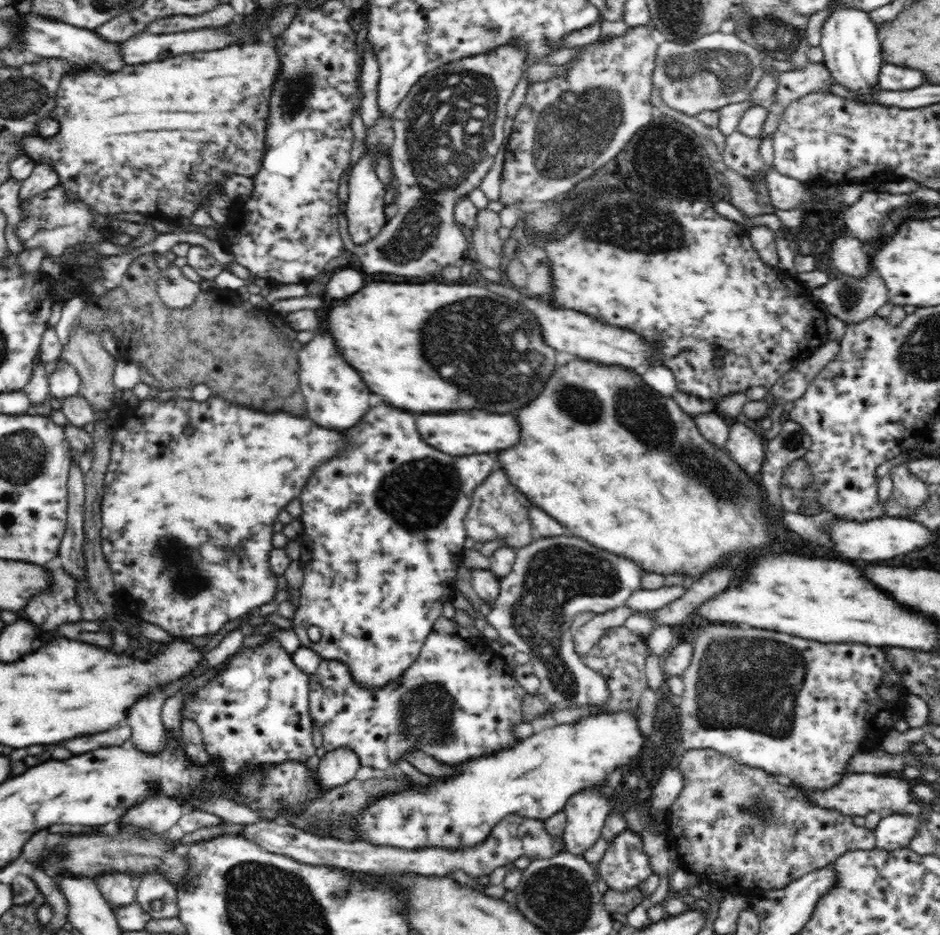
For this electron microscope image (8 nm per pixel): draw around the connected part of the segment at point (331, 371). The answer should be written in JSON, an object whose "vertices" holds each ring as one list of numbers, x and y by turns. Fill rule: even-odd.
{"vertices":[[330,333,314,334,310,342,299,346,297,357,300,391,312,422,328,429,348,429,369,412,371,392,356,369,342,357,342,353,338,353]]}

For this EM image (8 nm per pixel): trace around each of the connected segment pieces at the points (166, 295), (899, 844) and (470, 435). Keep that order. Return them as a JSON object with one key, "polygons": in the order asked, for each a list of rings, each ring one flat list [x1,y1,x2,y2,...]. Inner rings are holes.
{"polygons":[[[171,264,166,270,160,271,157,293,168,307,181,309,192,306,201,291,199,283,190,281,178,266]],[[892,814,884,816,872,831,875,836,875,848,882,851,896,851,898,848,909,848,912,838,918,834,924,819,916,814]],[[462,410,454,414,422,414,418,416,416,429,423,440,440,452,450,456,496,454,512,448,520,442,520,424,514,416,488,414,484,410]]]}

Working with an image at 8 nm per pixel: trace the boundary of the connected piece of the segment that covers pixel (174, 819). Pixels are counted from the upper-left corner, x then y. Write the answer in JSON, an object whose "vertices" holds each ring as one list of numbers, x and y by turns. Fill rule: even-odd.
{"vertices":[[150,794,136,806,127,810,116,824,122,826,136,826,136,828,150,828,151,834,164,834,180,820,187,811,178,801,160,794]]}

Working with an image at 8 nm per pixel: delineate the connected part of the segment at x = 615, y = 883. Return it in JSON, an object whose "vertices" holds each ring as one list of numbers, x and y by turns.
{"vertices":[[626,828,612,842,599,863,599,874,609,889,628,892,641,886,652,874,649,857,644,853,642,837]]}

